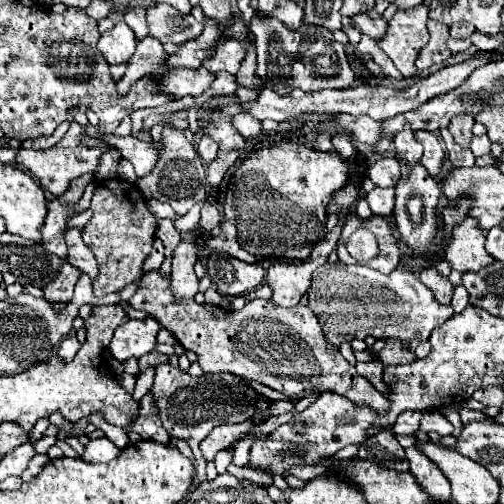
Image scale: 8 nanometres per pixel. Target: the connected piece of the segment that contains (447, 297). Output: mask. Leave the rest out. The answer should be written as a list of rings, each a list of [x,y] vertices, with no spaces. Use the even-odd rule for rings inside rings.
[[[427,268],[419,274],[419,280],[433,292],[435,300],[439,300],[439,304],[451,304],[451,296],[453,296],[453,284],[441,276],[437,272],[437,268]]]

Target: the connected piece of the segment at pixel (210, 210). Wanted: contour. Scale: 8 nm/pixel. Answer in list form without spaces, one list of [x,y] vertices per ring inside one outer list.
[[[205,202],[203,210],[201,210],[201,222],[199,226],[207,232],[217,232],[219,230],[219,224],[221,224],[221,214],[217,212],[217,208],[209,202]]]

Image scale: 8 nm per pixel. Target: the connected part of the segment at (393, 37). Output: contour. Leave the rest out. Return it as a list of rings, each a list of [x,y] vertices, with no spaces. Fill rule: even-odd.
[[[425,4],[411,10],[399,10],[389,20],[387,36],[379,42],[383,52],[387,52],[403,76],[417,74],[417,52],[421,52],[421,48],[429,42],[429,32],[425,28],[427,12],[429,8],[425,8]]]

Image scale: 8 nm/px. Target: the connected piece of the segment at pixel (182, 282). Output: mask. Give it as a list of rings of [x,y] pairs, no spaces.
[[[197,230],[183,232],[181,244],[173,252],[173,270],[171,270],[171,292],[177,300],[193,298],[197,294],[197,276],[193,272],[193,264],[197,260],[195,238]]]

